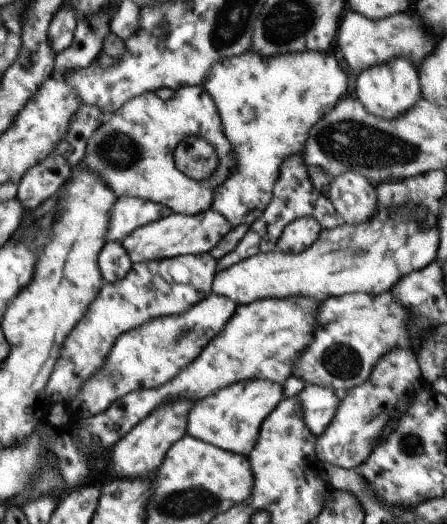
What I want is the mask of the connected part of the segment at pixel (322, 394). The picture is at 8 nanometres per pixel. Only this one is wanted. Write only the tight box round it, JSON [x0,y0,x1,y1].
[298,385,342,436]

